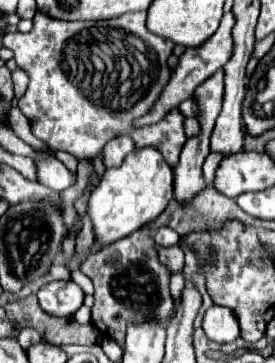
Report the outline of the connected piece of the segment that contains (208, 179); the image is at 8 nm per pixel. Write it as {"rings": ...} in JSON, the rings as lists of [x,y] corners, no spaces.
{"rings":[[[211,152],[207,156],[206,160],[204,161],[202,170],[203,170],[203,176],[207,186],[213,185],[214,173],[222,158],[223,158],[222,154]]]}

